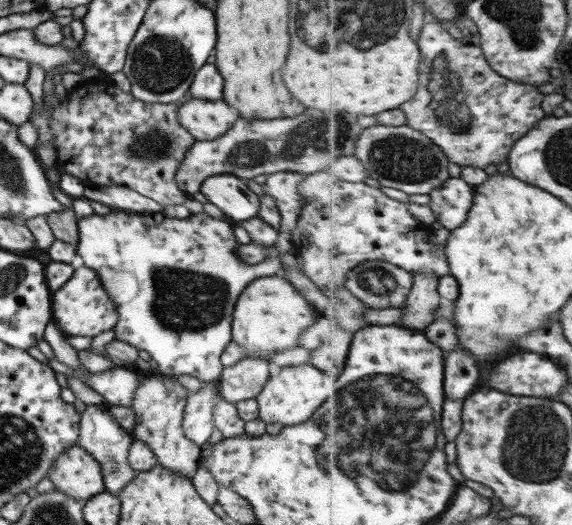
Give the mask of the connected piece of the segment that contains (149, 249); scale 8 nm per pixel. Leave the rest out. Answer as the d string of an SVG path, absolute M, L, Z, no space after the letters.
M118 212L118 214L108 214L108 216L90 216L90 218L82 218L78 222L78 228L80 228L79 241L77 242L77 254L82 257L84 267L92 268L96 271L98 278L100 278L100 284L102 288L106 290L106 294L114 300L116 304L116 312L118 312L118 324L112 328L114 332L117 332L116 340L122 340L126 344L132 345L138 350L144 350L151 356L151 360L155 360L158 364L156 368L157 372L161 375L168 375L177 377L178 375L192 375L198 377L198 380L204 382L210 382L210 380L217 380L222 374L223 364L221 362L221 356L224 349L228 346L228 343L232 341L231 324L232 324L232 312L238 296L242 294L242 290L256 278L262 278L262 276L272 276L279 274L282 270L282 262L280 261L280 253L276 255L270 255L266 257L264 262L258 264L244 264L240 262L240 258L234 254L234 248L240 244L234 240L234 234L232 234L234 226L230 226L228 222L224 220L214 220L212 216L208 216L206 212L200 214L194 214L188 216L186 220L176 220L176 218L169 218L164 216L164 212L160 214L156 213L154 216L128 216L124 212Z

